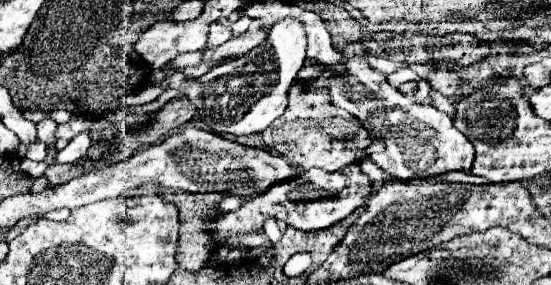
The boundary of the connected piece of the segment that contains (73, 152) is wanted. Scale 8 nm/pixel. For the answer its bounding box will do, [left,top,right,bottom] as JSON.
[58,132,90,164]

